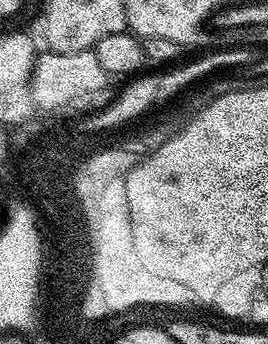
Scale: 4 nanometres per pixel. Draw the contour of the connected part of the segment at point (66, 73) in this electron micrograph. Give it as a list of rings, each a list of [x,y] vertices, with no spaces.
[[[95,49],[82,52],[54,52],[48,50],[41,53],[32,69],[32,102],[37,111],[59,112],[67,106],[77,106],[80,112],[88,112],[88,102],[92,102],[92,112],[109,106],[114,97],[112,90],[113,75],[102,68]]]

